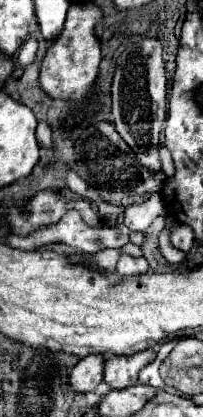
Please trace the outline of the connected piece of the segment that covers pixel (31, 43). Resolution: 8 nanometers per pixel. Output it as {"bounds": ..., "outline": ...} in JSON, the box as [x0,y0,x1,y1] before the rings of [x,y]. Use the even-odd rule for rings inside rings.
{"bounds":[17,39,37,67],"outline":[[[27,39],[27,43],[23,45],[23,49],[19,51],[17,65],[21,65],[21,67],[31,65],[33,59],[35,59],[35,53],[37,53],[37,39]]]}

